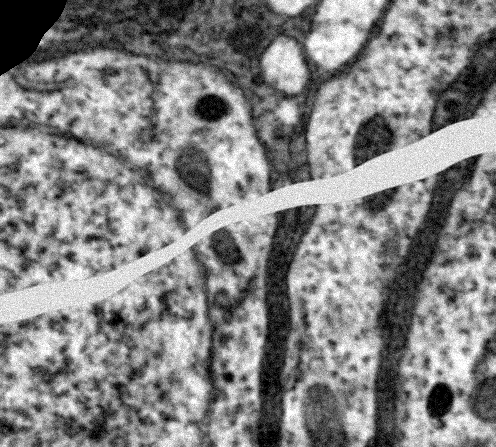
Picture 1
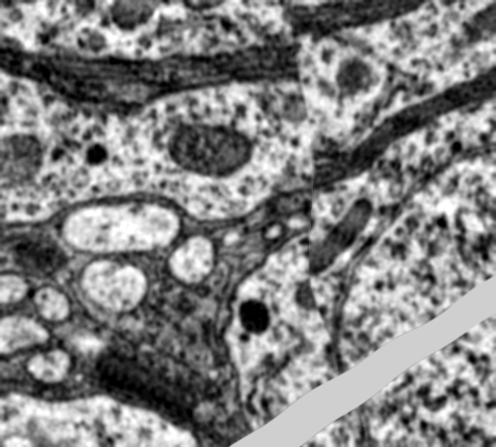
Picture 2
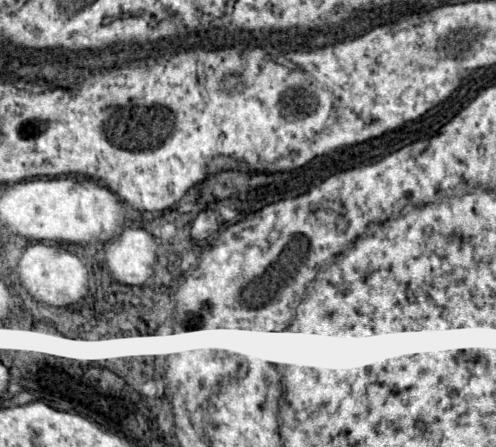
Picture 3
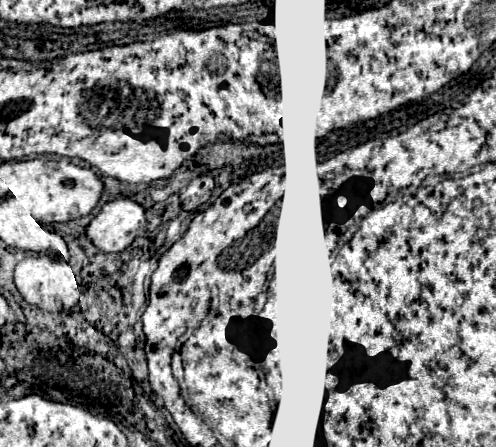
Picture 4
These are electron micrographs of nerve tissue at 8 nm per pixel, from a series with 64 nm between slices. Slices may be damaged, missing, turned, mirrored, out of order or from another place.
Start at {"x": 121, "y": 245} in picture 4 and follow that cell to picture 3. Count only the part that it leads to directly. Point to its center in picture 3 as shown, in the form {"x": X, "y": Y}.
{"x": 131, "y": 260}

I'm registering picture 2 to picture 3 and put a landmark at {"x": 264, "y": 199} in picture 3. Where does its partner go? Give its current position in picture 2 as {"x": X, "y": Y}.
{"x": 329, "y": 176}

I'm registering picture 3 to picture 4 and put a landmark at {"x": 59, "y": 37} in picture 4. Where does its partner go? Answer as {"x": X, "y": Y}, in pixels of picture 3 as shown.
{"x": 74, "y": 56}

